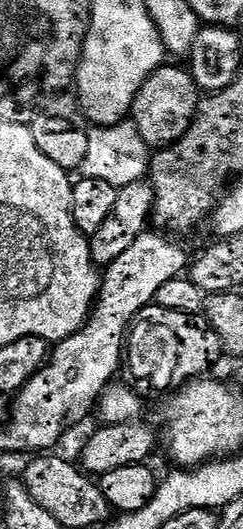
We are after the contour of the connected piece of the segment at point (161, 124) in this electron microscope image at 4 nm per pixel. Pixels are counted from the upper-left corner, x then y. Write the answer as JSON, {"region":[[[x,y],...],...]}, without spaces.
{"region":[[[167,63],[155,70],[139,89],[133,106],[133,124],[150,146],[173,145],[191,130],[200,104],[201,90],[191,78],[190,72]]]}

